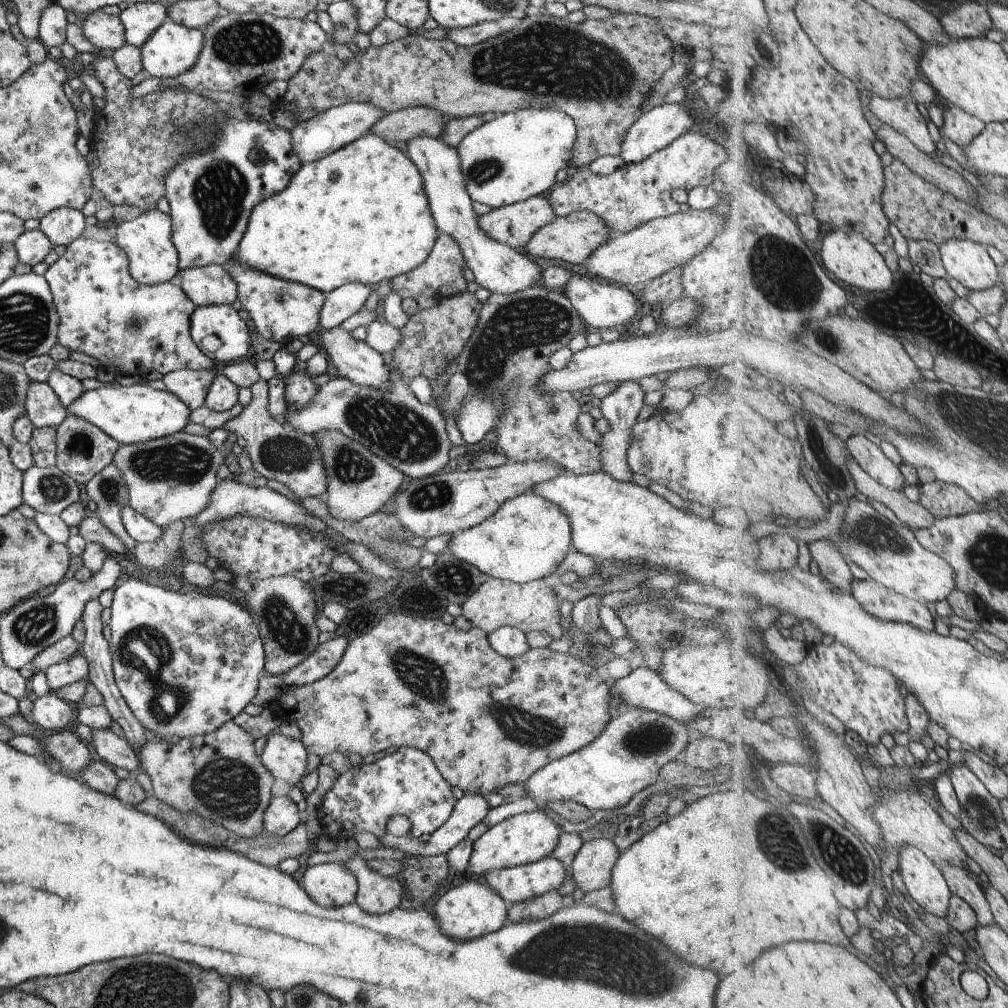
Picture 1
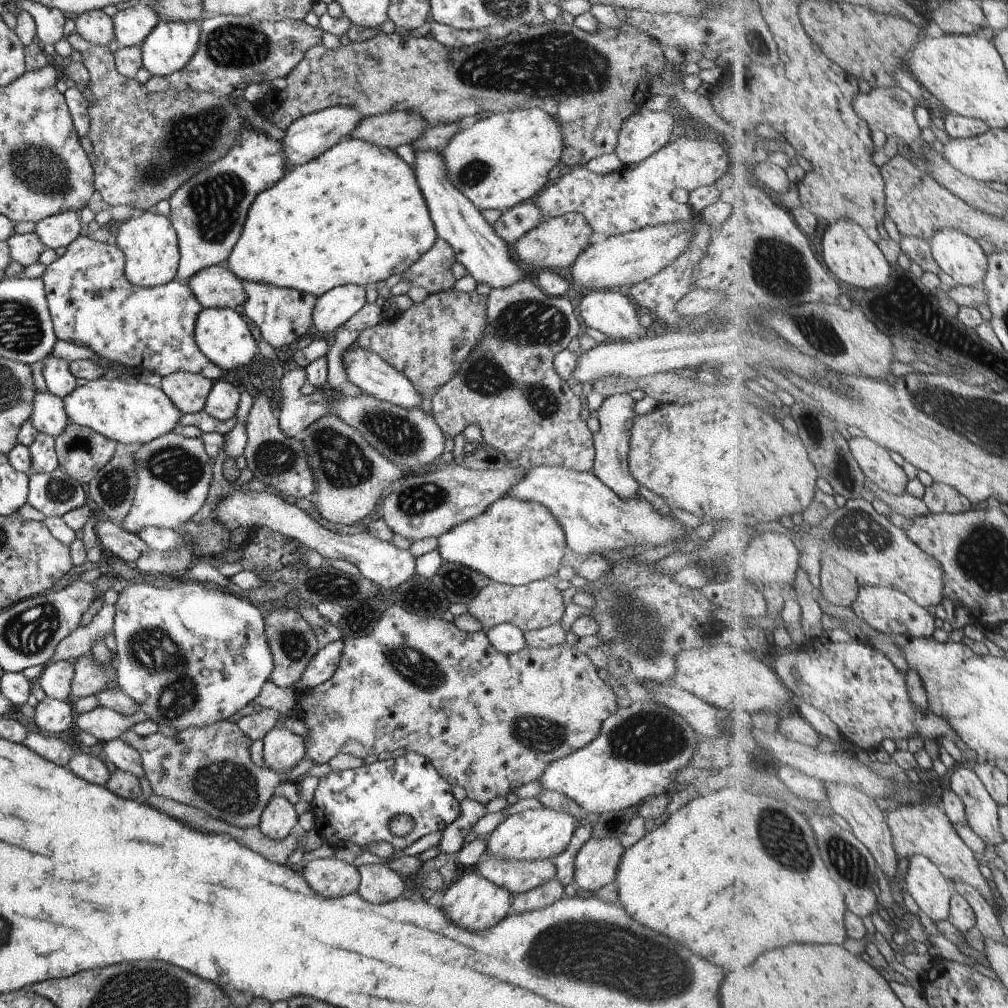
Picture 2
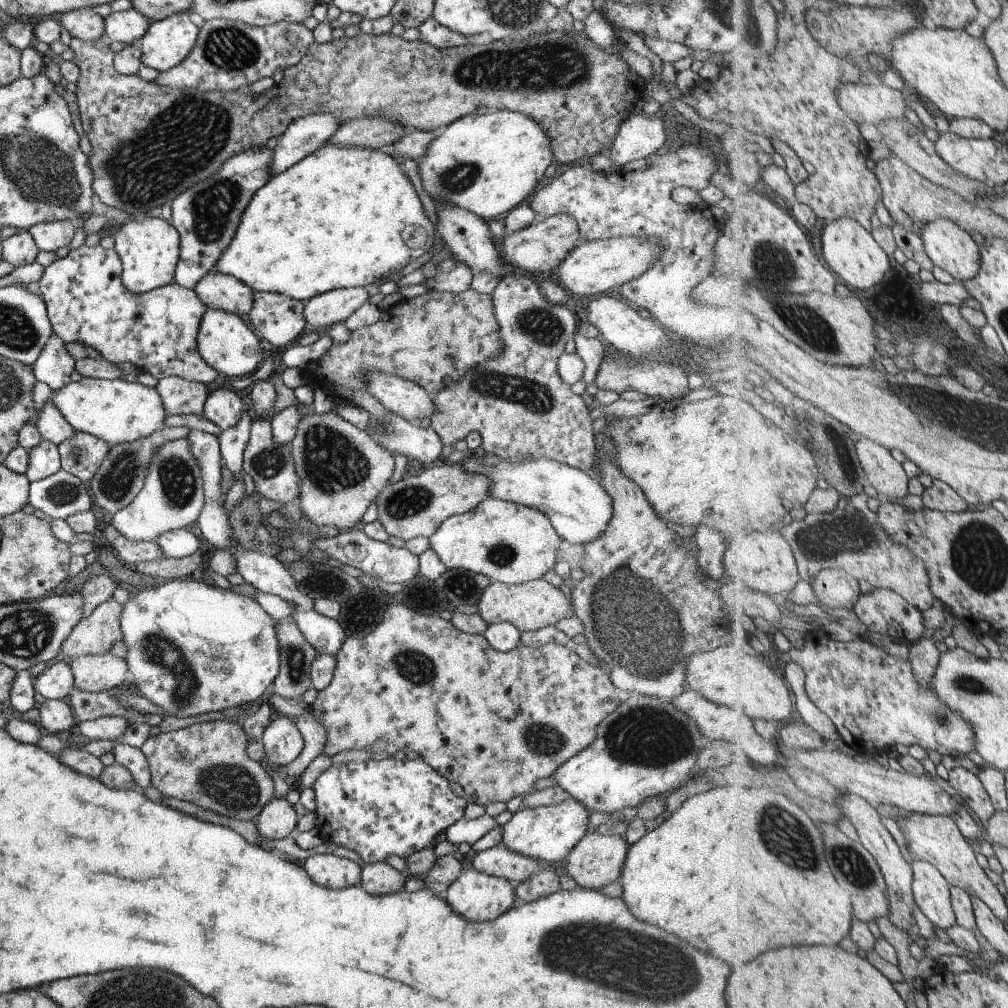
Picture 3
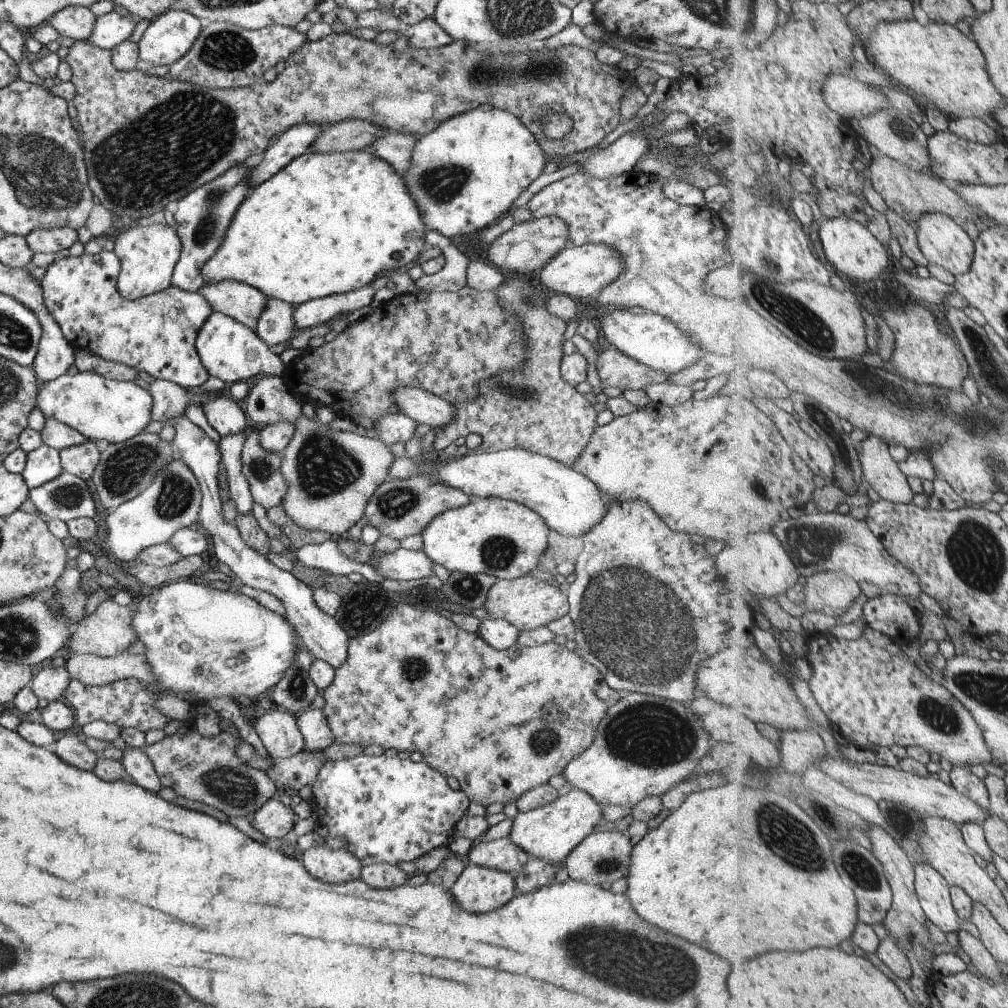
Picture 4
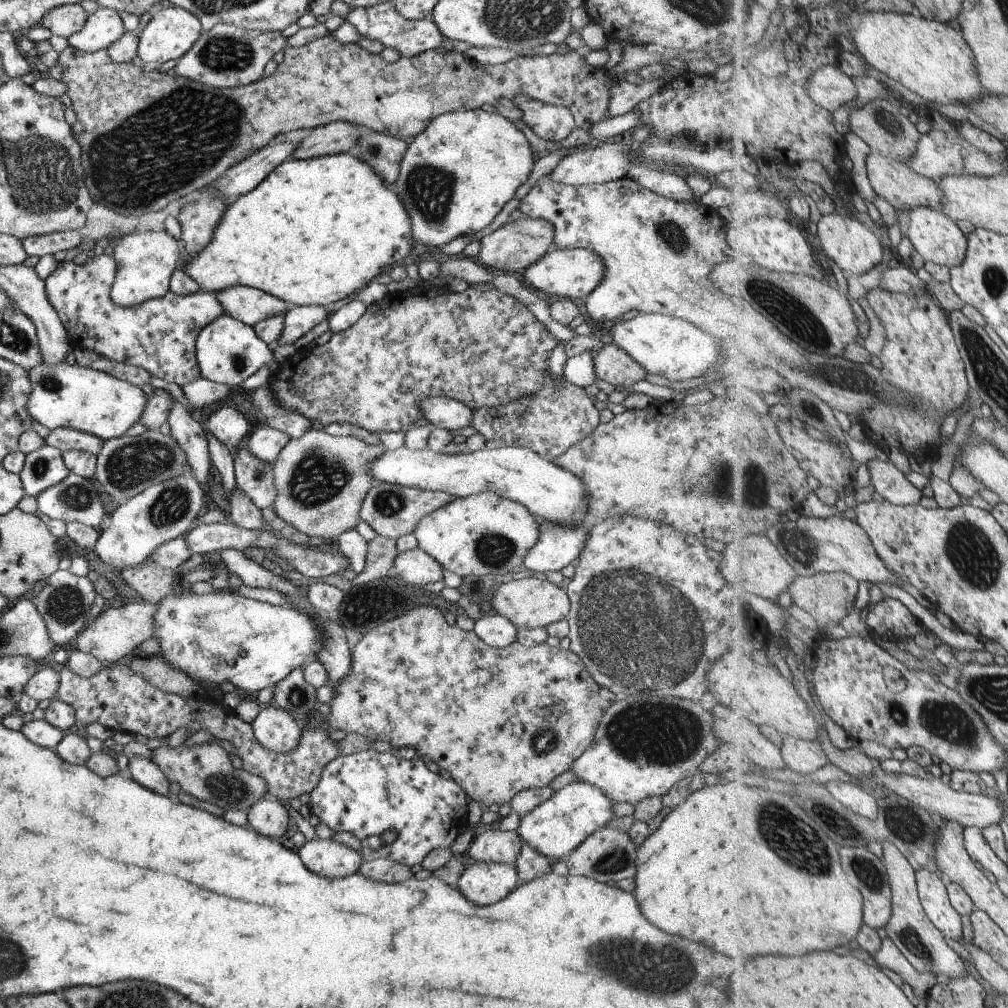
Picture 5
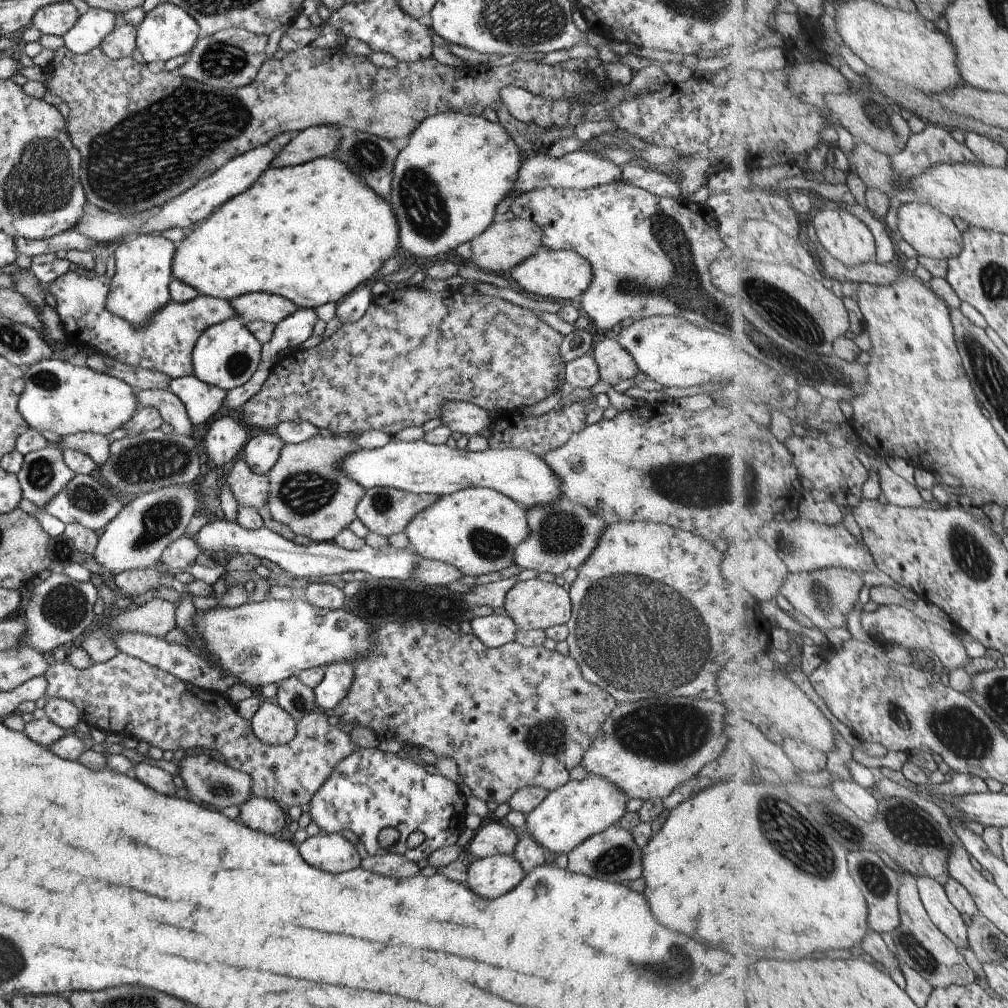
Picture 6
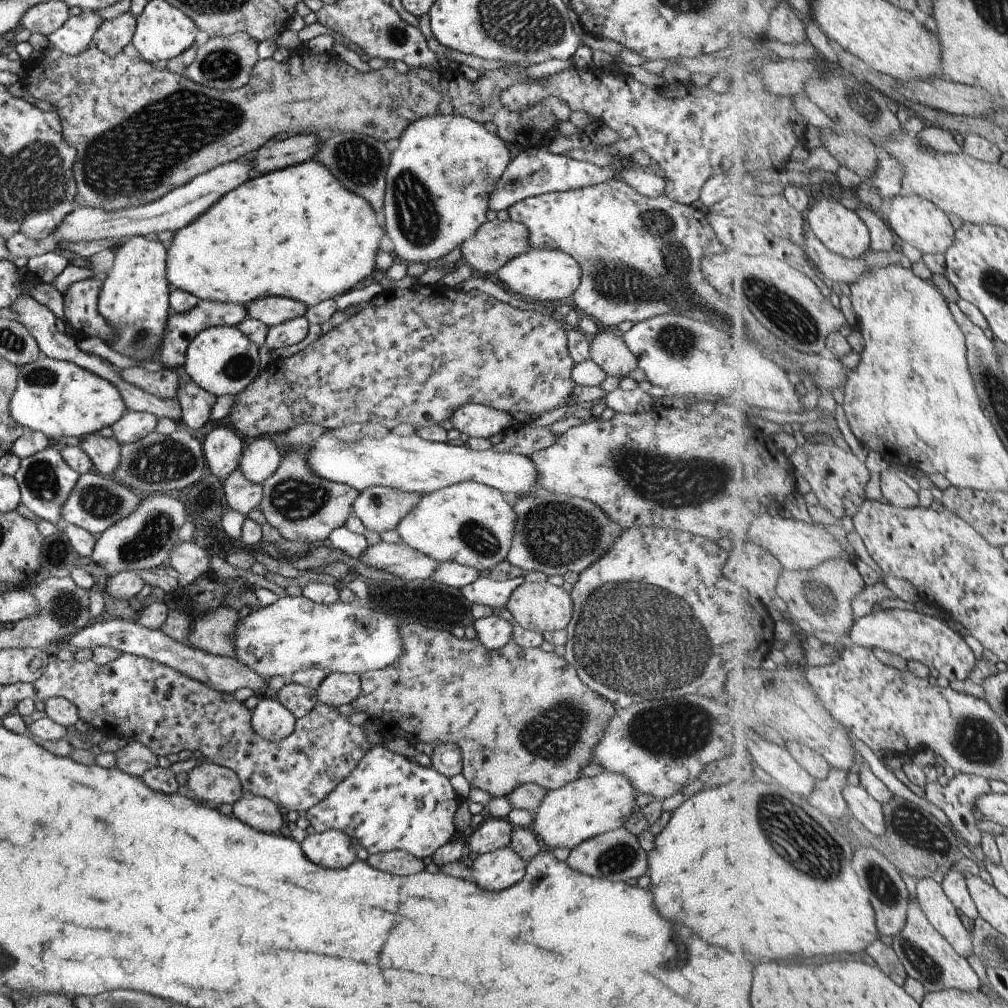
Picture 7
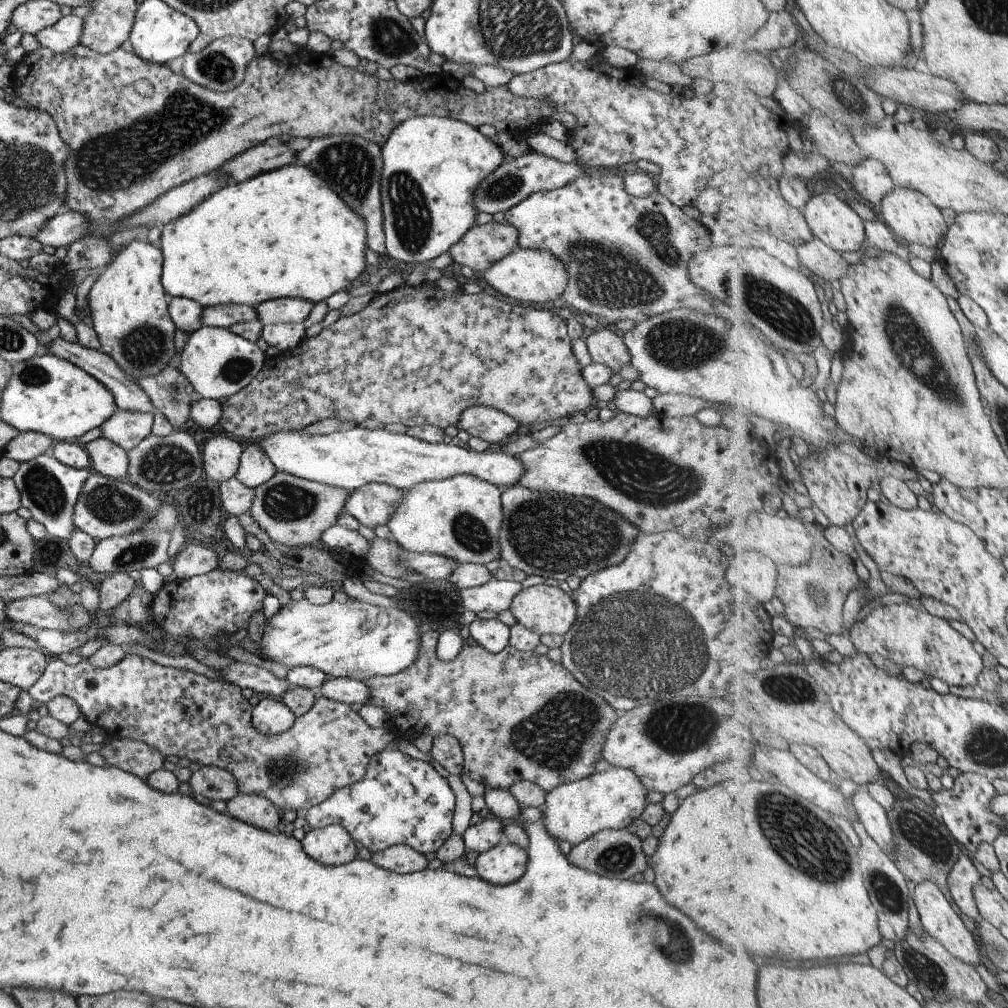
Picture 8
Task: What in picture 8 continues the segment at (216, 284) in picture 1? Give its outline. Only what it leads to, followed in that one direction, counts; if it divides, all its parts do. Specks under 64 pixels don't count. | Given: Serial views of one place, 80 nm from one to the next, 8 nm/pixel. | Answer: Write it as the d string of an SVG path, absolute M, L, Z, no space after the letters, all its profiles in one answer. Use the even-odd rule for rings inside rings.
M279 297L260 302L254 311L261 325L301 323L307 318L313 305L298 298Z

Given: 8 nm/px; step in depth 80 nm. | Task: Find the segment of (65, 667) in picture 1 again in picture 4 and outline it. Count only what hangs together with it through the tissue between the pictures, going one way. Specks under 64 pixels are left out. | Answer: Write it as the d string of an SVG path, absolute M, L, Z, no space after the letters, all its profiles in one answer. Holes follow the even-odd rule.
M64 665L55 668L47 666L35 669L29 686L37 698L57 701L61 699L70 680L71 678Z

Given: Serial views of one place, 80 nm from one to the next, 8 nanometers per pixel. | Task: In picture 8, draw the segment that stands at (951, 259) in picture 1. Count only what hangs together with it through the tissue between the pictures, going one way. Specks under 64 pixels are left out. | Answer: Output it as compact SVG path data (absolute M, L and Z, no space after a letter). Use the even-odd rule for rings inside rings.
M897 187L885 195L877 214L895 231L898 238L907 244L914 242L929 248L940 248L939 242L947 239L950 229L936 203L923 193L911 189Z

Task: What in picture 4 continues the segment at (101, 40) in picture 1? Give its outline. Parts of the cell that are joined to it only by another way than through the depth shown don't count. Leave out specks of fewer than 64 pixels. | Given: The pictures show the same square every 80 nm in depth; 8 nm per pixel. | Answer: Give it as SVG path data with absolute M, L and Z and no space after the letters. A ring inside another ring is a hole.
M68 6L62 8L59 12L52 14L47 22L58 32L59 38L68 36L71 40L85 41L90 37L93 30L96 17L91 13L91 10L85 7Z

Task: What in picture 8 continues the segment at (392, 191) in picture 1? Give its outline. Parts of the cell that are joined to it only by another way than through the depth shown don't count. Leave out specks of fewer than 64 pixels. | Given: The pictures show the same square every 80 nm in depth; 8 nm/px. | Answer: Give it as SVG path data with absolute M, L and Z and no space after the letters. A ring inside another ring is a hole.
M303 163L285 165L235 184L225 185L195 205L181 218L167 223L160 228L161 237L157 245L162 254L162 273L160 281L167 297L183 297L198 302L202 307L215 305L245 305L255 308L260 302L279 297L293 297L310 303L320 300L330 301L337 293L347 287L365 268L366 222L323 180L315 171L310 171Z

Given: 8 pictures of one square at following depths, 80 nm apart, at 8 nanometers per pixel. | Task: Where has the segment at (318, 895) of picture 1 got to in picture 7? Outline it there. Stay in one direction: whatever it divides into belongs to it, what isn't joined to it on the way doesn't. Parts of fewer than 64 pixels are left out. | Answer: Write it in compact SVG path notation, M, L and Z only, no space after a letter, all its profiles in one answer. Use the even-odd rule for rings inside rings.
M337 829L307 835L301 842L301 852L321 868L345 868L357 860L350 838Z

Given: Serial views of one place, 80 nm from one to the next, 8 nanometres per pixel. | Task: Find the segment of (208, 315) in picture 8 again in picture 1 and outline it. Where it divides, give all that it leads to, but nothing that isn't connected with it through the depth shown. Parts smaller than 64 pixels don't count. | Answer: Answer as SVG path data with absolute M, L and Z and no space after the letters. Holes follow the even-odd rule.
M77 237L70 242L65 252L47 267L42 277L52 294L52 303L58 314L56 342L70 352L81 352L93 360L97 359L99 368L127 376L134 372L165 373L177 369L211 369L213 361L195 346L189 334L189 315L195 308L192 300L185 296L179 285L171 282L156 285L142 285L128 273L128 260L125 252L114 242L95 241Z

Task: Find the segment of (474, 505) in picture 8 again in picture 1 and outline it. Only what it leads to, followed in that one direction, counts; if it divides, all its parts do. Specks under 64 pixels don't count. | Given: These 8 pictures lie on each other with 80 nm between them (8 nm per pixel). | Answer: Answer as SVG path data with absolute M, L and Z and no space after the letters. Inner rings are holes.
M537 493L510 498L483 522L453 534L447 550L488 577L526 583L543 579L565 558L570 549L568 516Z

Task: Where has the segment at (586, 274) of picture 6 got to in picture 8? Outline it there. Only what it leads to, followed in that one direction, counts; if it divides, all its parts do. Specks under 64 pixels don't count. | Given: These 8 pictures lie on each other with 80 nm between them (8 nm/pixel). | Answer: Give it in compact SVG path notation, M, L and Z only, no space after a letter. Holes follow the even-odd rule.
M515 247L481 274L483 280L494 289L523 304L553 302L562 296L568 281L566 266L557 257L537 249Z

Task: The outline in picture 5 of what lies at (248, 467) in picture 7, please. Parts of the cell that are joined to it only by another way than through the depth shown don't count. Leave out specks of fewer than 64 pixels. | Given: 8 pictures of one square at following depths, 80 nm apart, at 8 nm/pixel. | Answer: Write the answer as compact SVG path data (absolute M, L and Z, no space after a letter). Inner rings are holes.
M261 424L249 436L247 448L254 457L261 459L264 463L272 464L289 439L284 432Z

